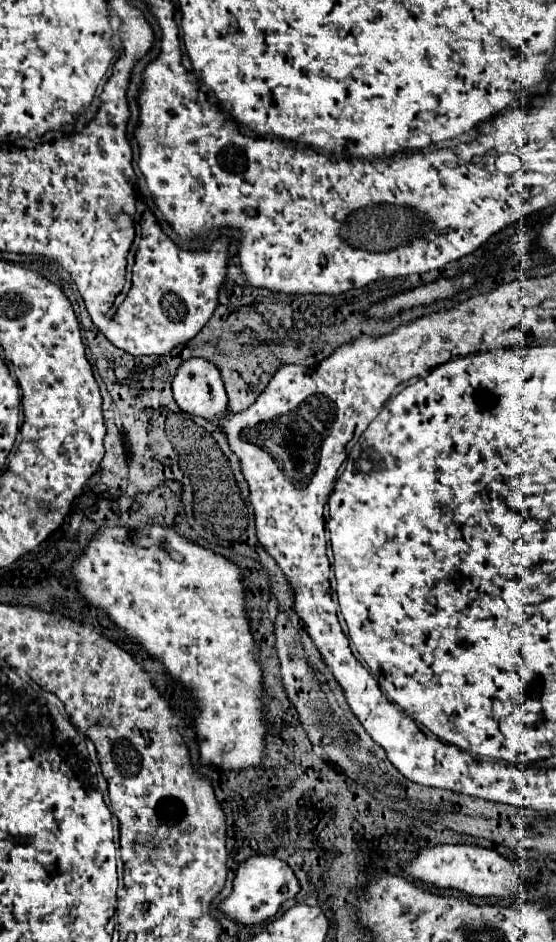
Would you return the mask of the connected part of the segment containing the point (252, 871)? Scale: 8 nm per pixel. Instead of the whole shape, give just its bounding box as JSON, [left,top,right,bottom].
[219,854,299,926]

